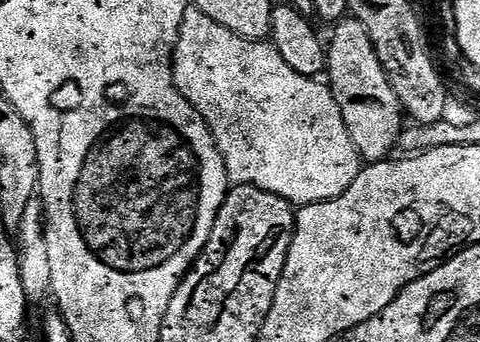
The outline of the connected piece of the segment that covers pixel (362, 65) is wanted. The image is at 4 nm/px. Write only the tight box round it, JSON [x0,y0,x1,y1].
[327,18,401,161]

